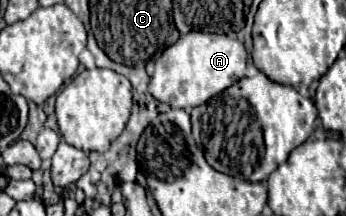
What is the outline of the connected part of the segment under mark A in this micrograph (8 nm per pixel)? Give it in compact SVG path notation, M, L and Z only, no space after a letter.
M188 33L170 45L156 61L156 71L150 81L150 93L170 107L198 107L210 97L222 93L246 75L248 53L244 45L226 34Z

